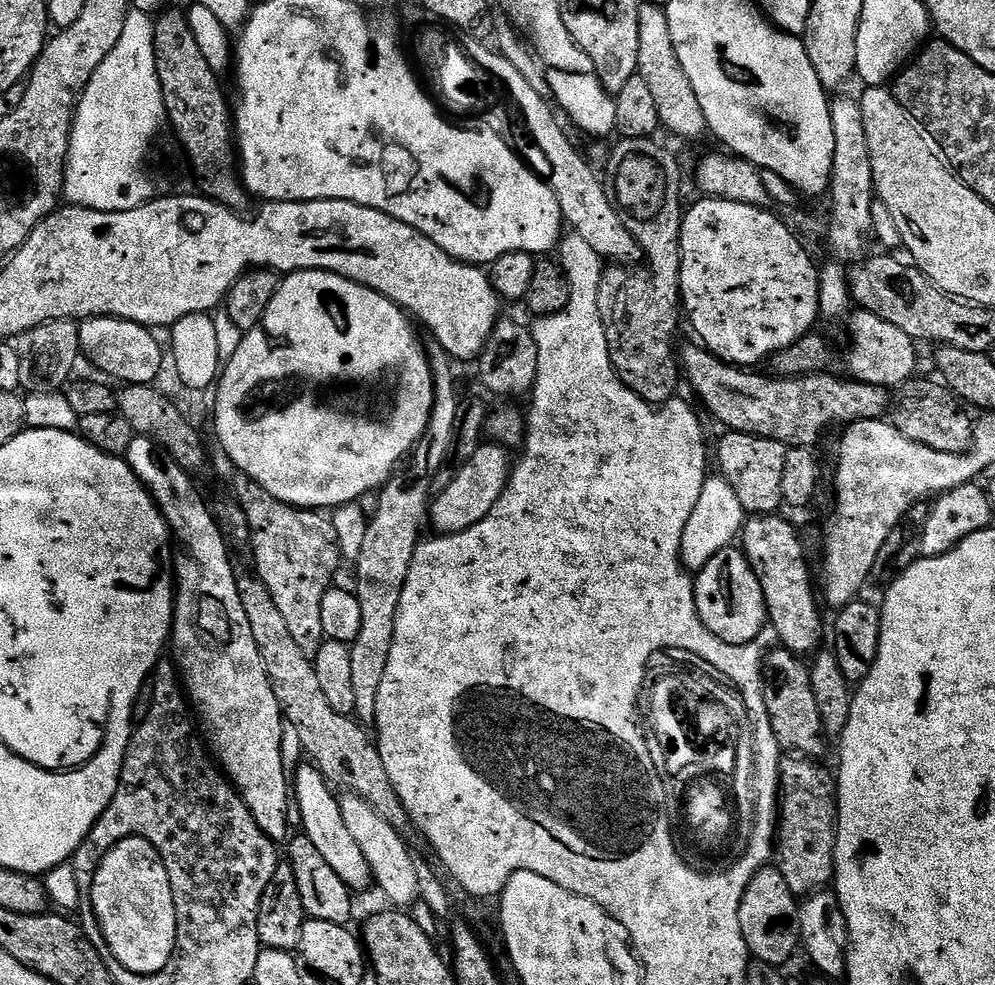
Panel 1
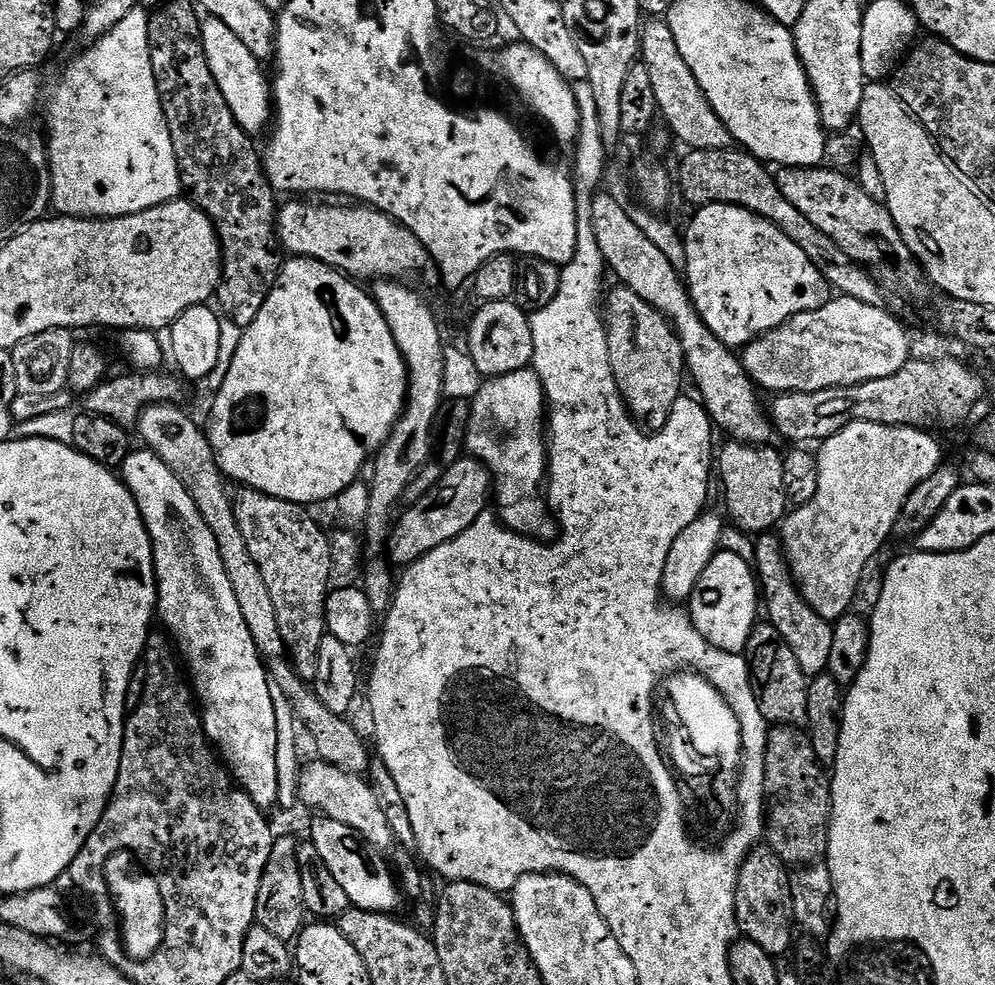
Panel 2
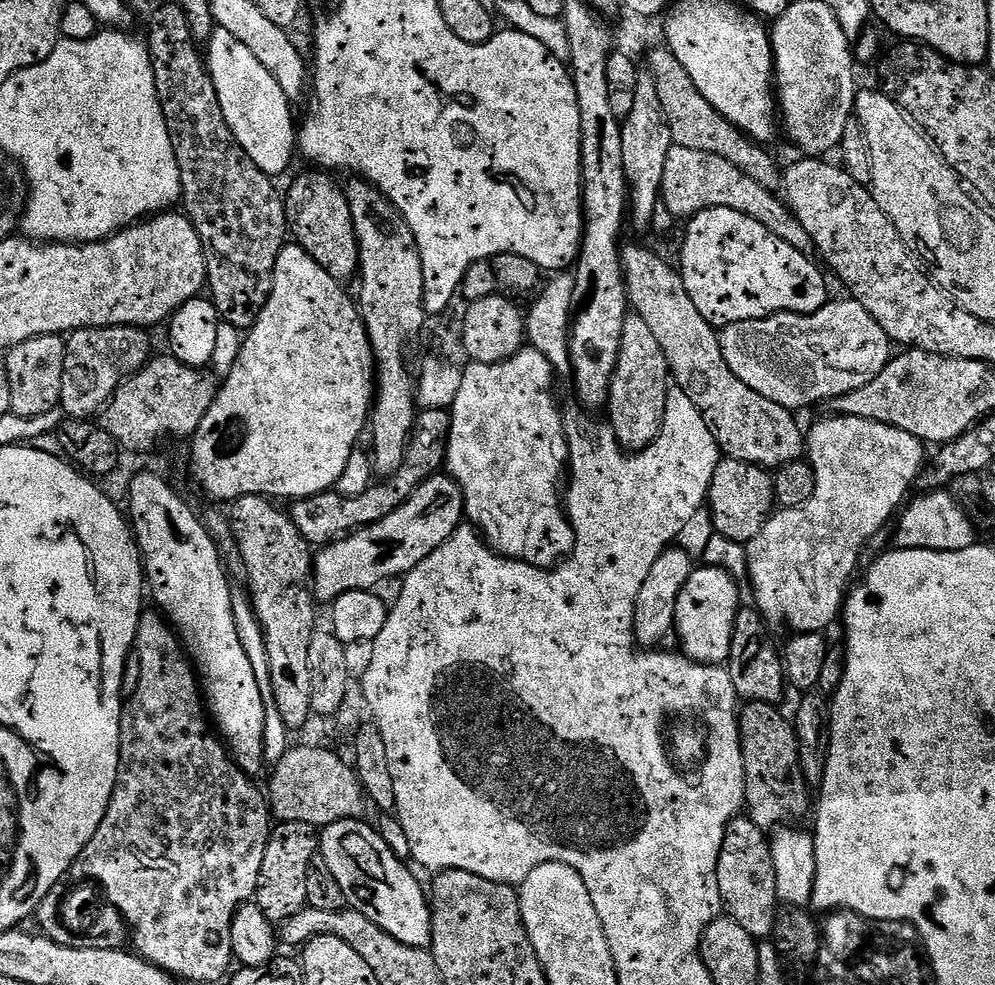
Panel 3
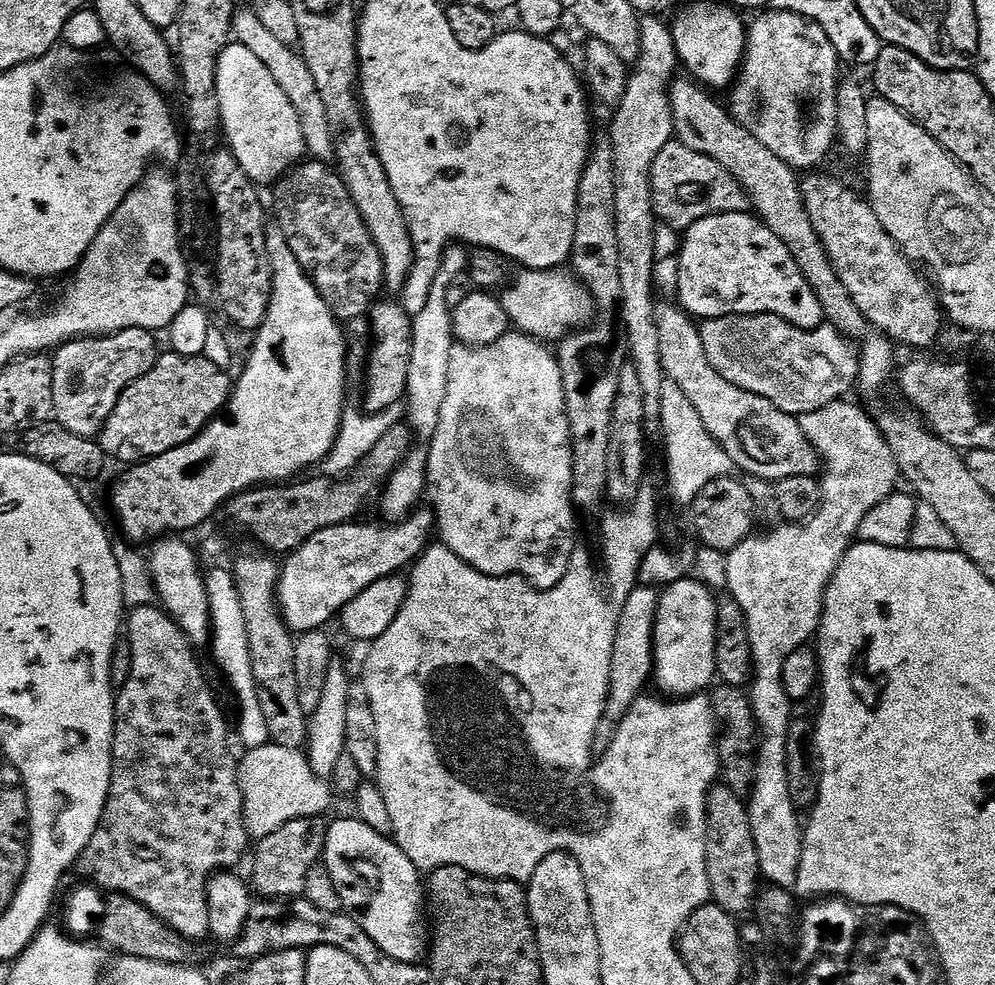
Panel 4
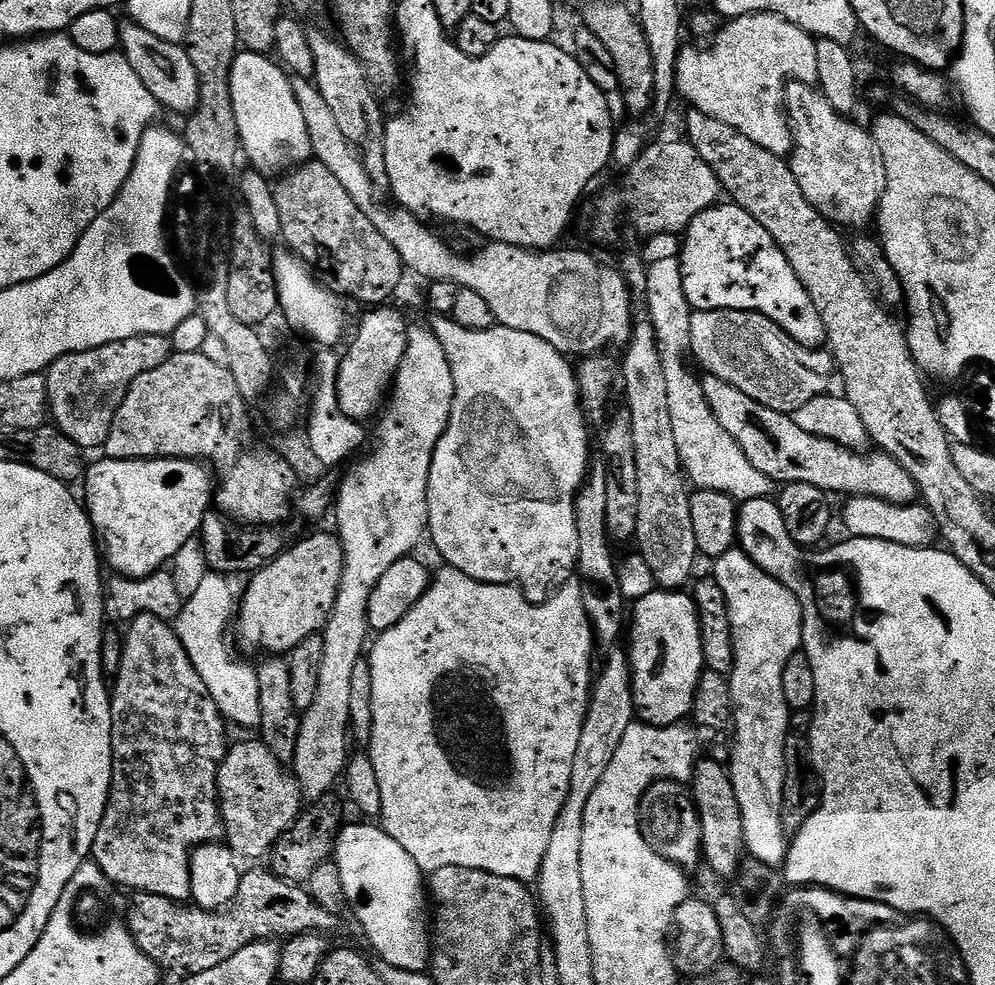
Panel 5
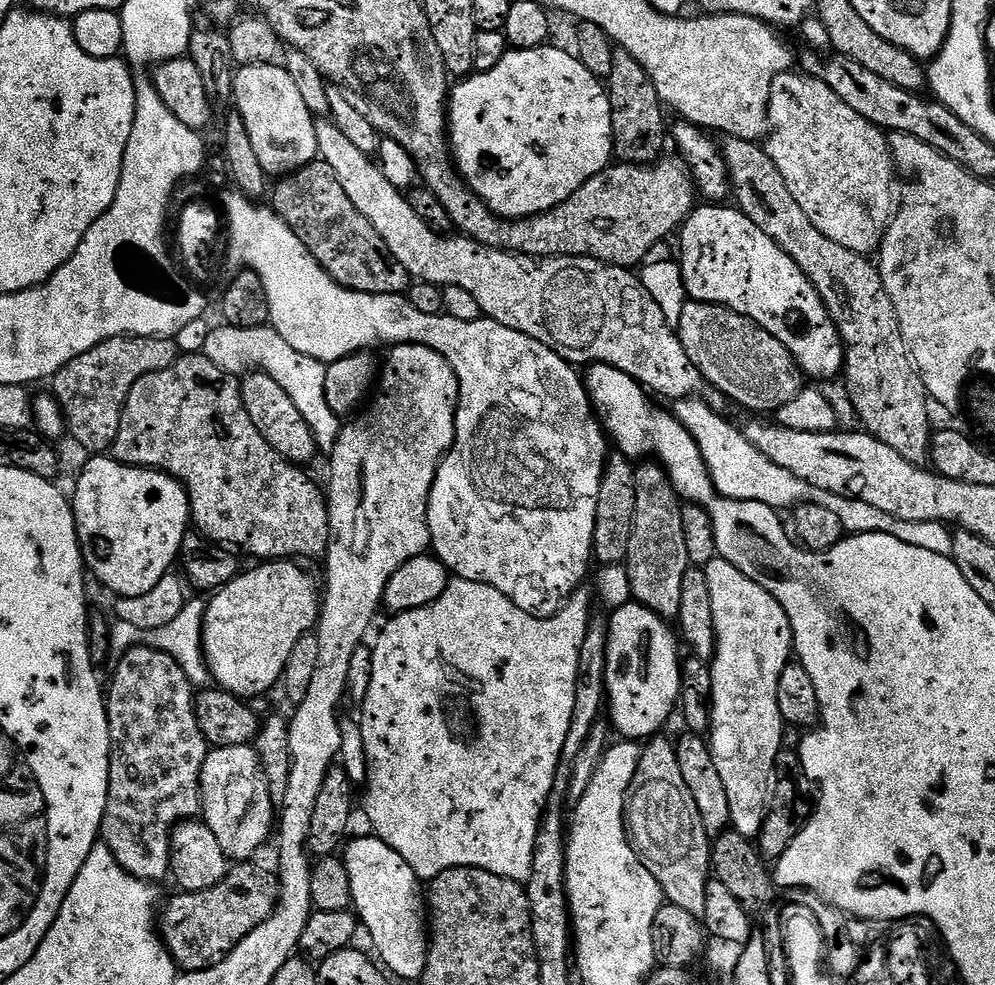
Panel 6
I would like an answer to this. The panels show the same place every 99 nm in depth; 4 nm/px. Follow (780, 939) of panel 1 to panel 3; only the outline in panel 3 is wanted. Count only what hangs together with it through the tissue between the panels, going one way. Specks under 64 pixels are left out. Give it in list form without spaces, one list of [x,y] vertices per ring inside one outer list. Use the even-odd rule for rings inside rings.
[[[736,818],[728,825],[728,834],[722,842],[722,854],[718,860],[718,890],[722,894],[723,911],[732,917],[746,934],[757,938],[768,938],[775,930],[778,913],[778,878],[774,872],[772,846],[765,829],[759,828],[753,820]]]

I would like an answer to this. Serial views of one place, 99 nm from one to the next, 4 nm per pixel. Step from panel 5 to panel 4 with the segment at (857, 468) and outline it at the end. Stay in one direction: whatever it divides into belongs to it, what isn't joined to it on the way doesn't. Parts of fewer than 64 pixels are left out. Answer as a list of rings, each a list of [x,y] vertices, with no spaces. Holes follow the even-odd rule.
[[[661,303],[658,308],[658,343],[662,350],[660,357],[664,375],[678,386],[678,390],[682,390],[682,394],[686,394],[686,398],[690,398],[690,406],[694,406],[694,410],[698,410],[698,418],[702,418],[702,426],[706,426],[706,430],[710,430],[710,434],[722,446],[722,450],[726,450],[733,465],[752,476],[757,476],[760,480],[769,482],[791,476],[816,476],[816,448],[808,441],[806,434],[802,434],[799,419],[778,410],[778,406],[774,406],[766,398],[750,394],[734,386],[734,382],[726,382],[726,378],[722,378],[722,374],[718,374],[714,366],[710,366],[706,346],[702,344],[700,337],[700,324],[683,308],[672,304]]]

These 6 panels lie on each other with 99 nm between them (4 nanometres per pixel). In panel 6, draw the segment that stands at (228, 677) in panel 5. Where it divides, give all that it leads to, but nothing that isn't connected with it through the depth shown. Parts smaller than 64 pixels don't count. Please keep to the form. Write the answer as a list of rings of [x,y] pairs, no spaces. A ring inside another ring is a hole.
[[[189,599],[184,609],[174,622],[156,630],[138,629],[129,623],[117,619],[115,625],[108,632],[108,644],[116,651],[116,654],[129,652],[131,648],[145,647],[162,650],[162,654],[170,654],[182,666],[186,678],[192,683],[193,689],[203,690],[213,683],[212,672],[204,657],[204,609],[206,607],[203,599]]]

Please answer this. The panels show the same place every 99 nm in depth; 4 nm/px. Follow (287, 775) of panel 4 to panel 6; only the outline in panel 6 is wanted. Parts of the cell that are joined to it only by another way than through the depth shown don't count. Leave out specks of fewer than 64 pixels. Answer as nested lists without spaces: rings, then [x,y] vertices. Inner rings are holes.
[[[239,744],[225,748],[212,748],[200,774],[200,807],[202,820],[214,832],[218,843],[232,862],[248,862],[252,856],[268,840],[268,835],[274,832],[274,801],[260,759],[252,744]]]

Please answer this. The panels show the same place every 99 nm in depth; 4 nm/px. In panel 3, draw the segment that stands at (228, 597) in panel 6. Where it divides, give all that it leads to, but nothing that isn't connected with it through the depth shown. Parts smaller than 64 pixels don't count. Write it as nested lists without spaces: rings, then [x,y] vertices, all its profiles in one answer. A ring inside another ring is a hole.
[[[447,474],[431,476],[418,486],[418,490],[414,490],[414,494],[410,494],[408,501],[394,510],[394,514],[386,514],[382,522],[359,528],[357,532],[349,532],[315,553],[312,562],[312,591],[317,601],[331,602],[347,592],[376,590],[379,589],[379,584],[384,584],[395,576],[407,576],[410,570],[414,570],[414,566],[418,566],[418,562],[430,558],[430,554],[434,554],[438,546],[445,544],[462,527],[464,519],[464,495],[458,482]]]

